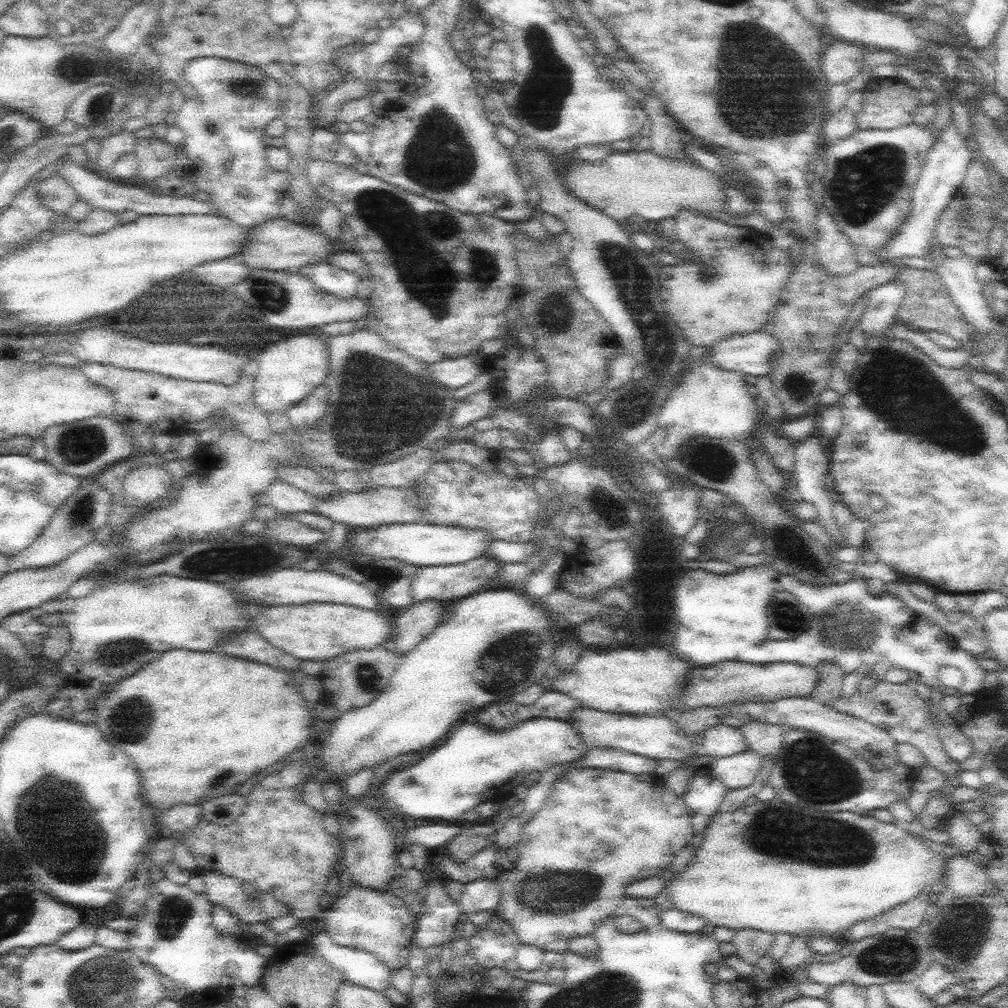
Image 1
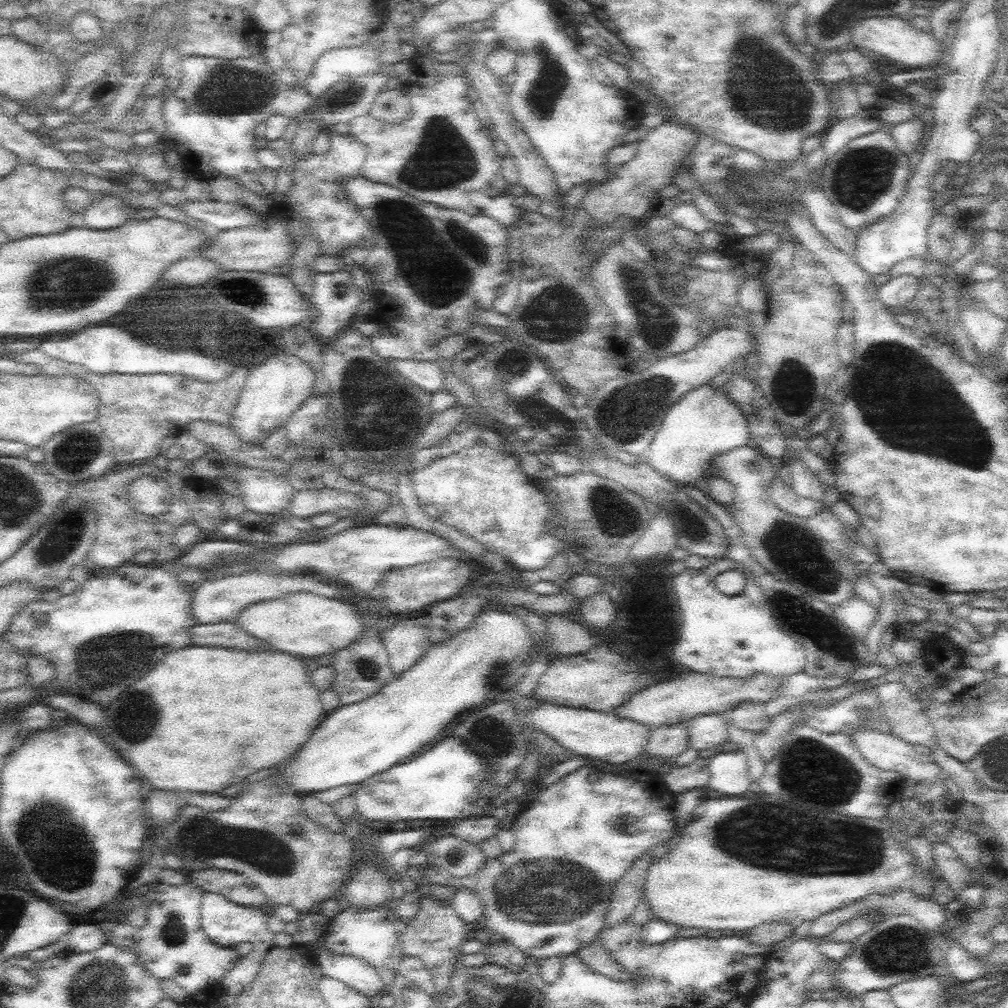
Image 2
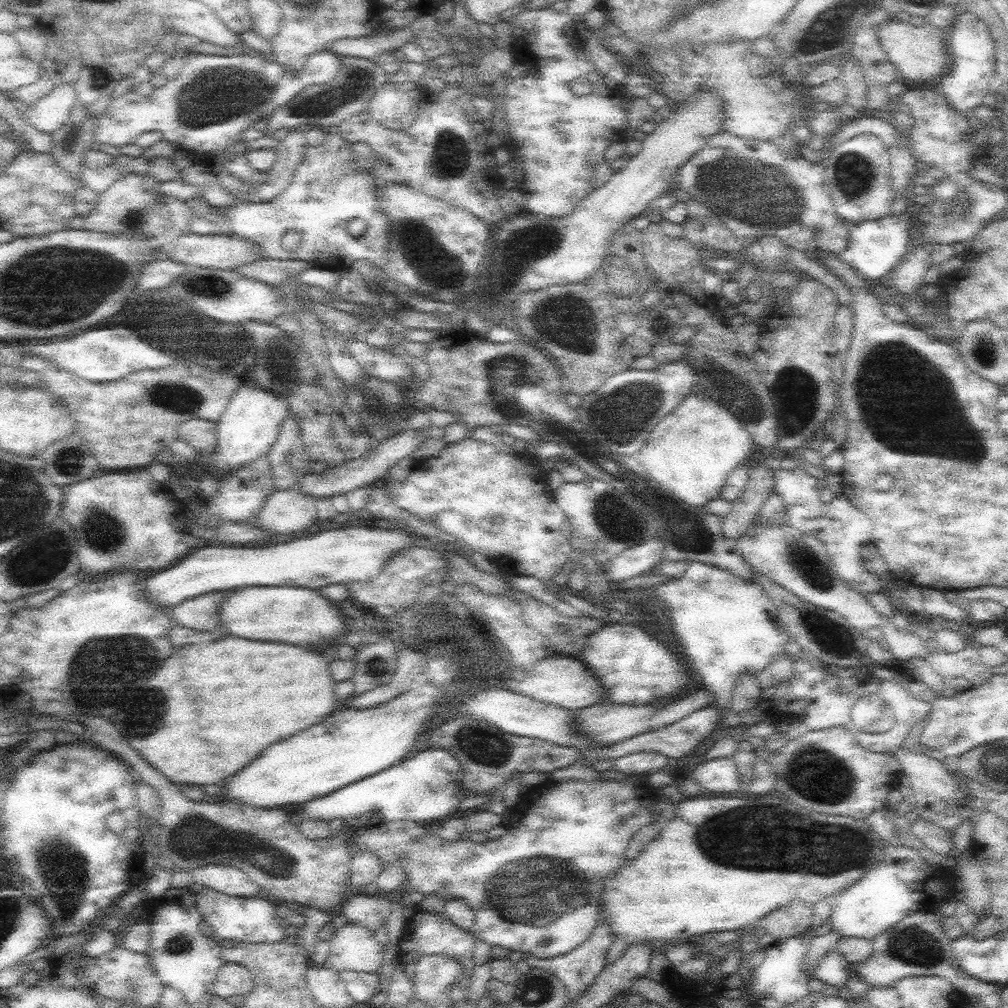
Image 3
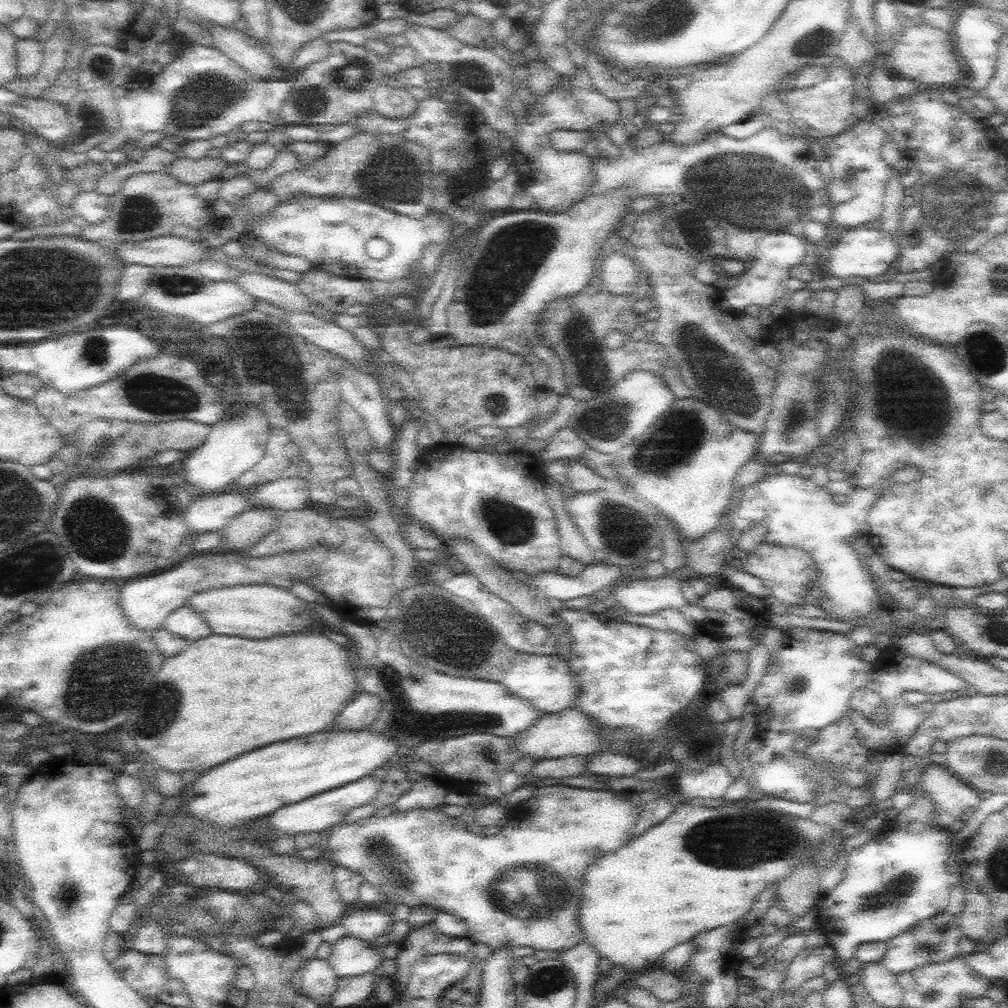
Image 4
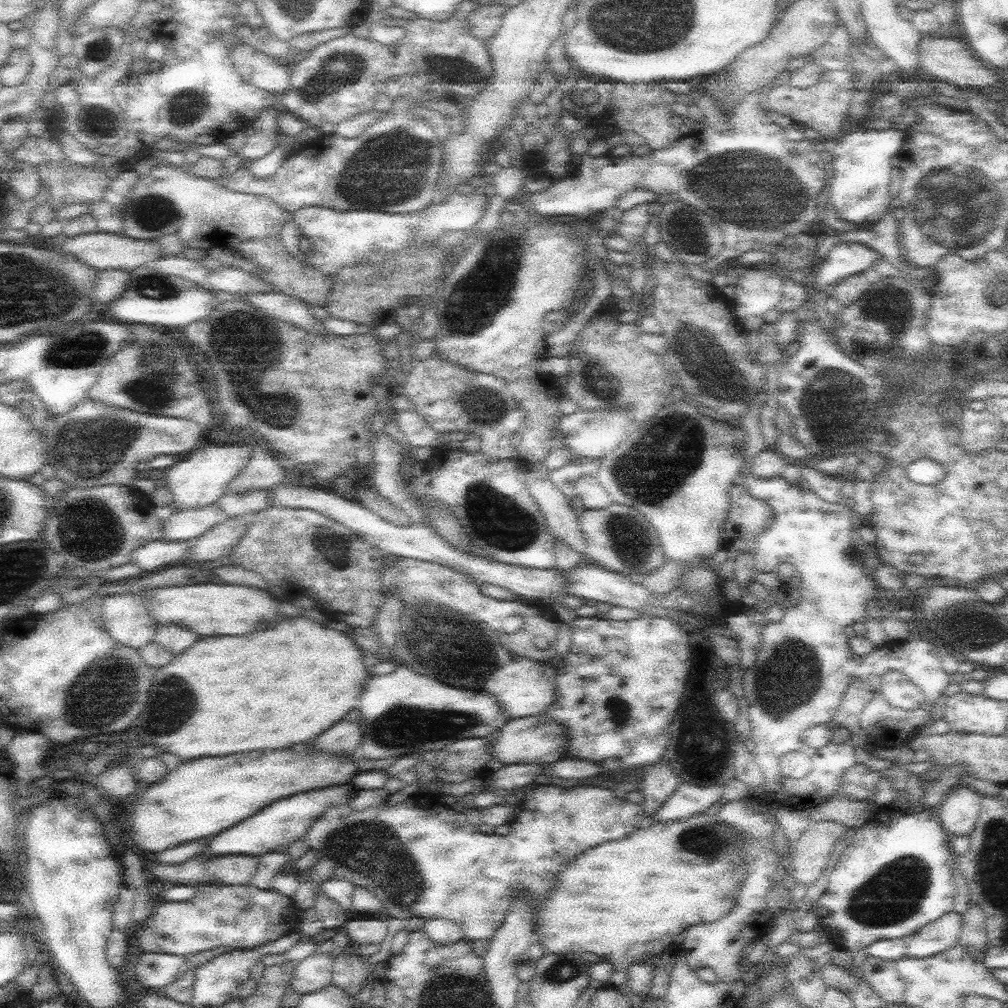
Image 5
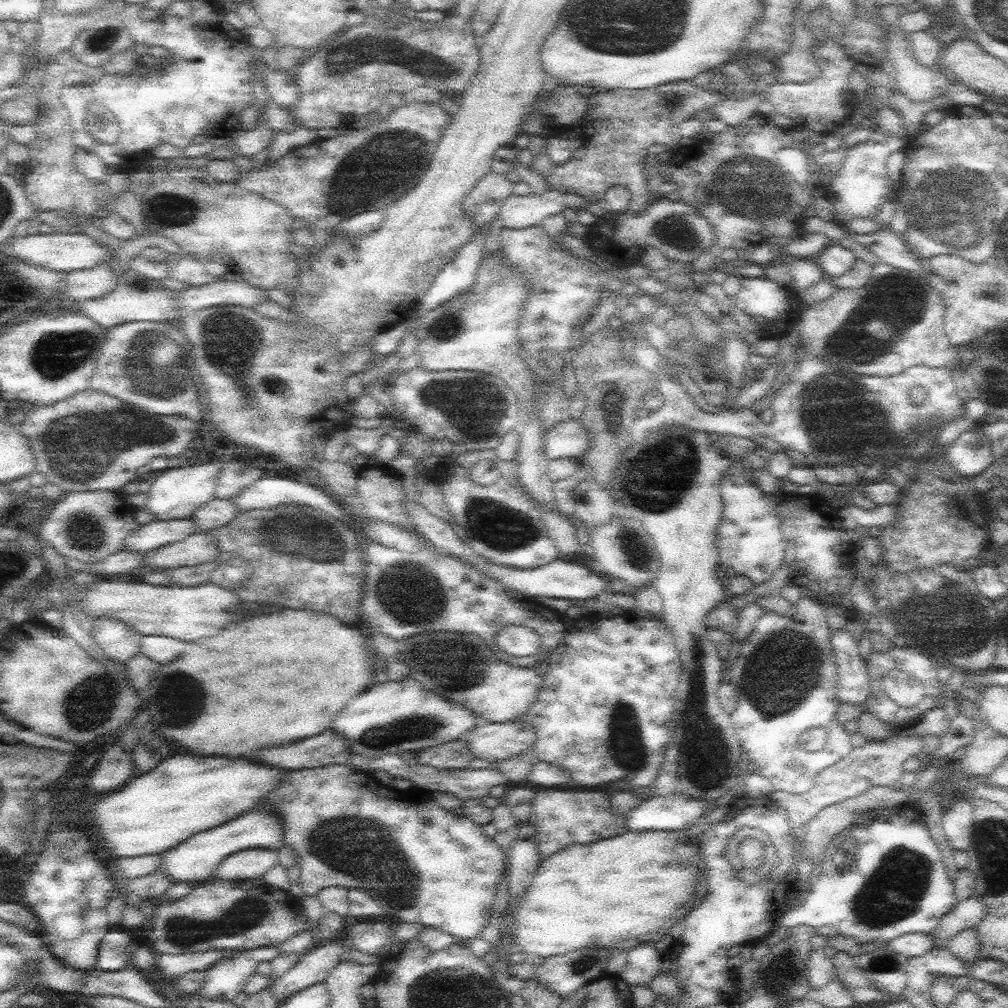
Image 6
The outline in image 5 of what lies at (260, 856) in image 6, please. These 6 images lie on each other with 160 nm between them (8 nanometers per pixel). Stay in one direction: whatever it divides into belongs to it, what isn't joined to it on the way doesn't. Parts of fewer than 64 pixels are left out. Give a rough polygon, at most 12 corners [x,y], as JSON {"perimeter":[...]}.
{"perimeter":[[198,855],[158,863],[150,878],[174,884],[246,885],[256,855]]}

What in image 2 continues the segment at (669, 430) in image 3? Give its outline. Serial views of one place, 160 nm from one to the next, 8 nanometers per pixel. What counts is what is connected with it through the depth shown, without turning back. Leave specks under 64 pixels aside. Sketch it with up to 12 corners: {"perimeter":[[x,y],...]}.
{"perimeter":[[708,381],[668,409],[646,458],[676,484],[751,443],[741,406]]}

